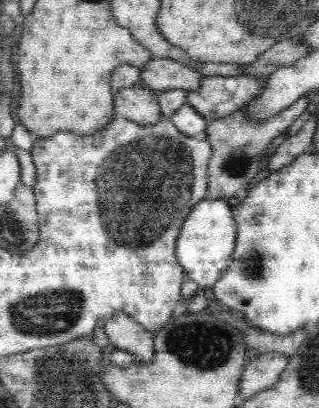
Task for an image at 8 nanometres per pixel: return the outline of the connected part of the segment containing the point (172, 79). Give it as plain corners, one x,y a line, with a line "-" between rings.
152,58
147,66
140,69
140,84
152,90
182,89
190,92
199,89
204,78
190,66
180,64
170,58

